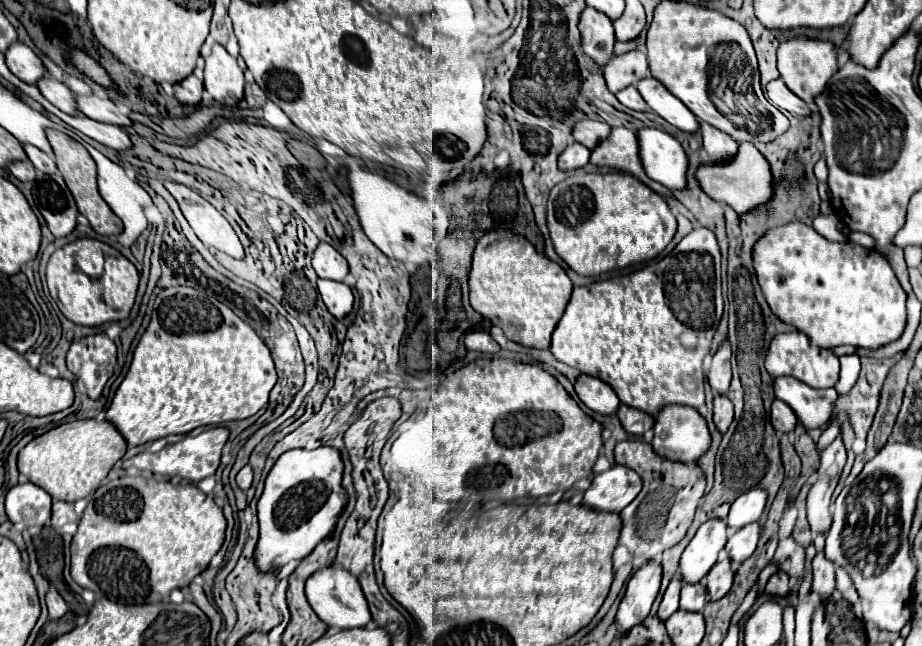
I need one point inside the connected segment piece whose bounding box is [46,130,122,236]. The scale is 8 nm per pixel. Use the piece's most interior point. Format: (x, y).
(77, 167)

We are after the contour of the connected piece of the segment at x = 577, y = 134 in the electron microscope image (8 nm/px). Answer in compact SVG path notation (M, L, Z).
M580 120L578 124L574 124L572 128L572 138L580 144L584 144L586 148L596 148L596 144L600 140L604 140L610 132L610 126L604 122L596 122L596 120Z

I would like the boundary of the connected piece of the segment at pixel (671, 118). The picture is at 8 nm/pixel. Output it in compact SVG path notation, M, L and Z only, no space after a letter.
M646 76L636 84L636 88L638 88L640 96L646 100L646 104L650 106L650 110L654 110L666 122L670 122L672 126L676 126L684 132L698 130L698 126L700 126L698 118L676 96L672 96L664 88L664 84L656 82L652 76Z

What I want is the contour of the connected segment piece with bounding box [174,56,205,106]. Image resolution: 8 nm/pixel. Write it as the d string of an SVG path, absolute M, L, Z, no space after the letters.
M199 56L197 65L202 66L202 77L196 76L195 73L192 73L188 78L184 78L180 84L174 84L176 98L178 98L182 104L186 104L186 106L198 106L198 104L202 102L202 92L204 92L204 64L204 58Z

